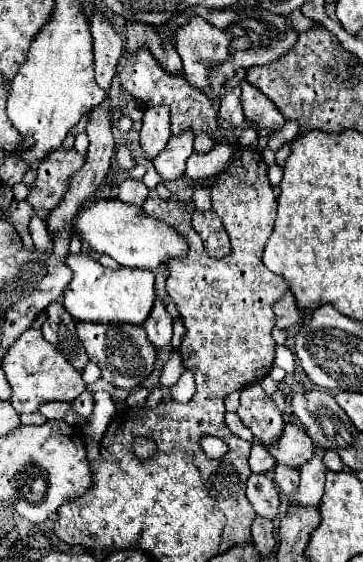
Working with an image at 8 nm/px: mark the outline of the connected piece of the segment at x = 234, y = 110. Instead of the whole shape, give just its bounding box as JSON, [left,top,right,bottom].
[220,69,246,127]

